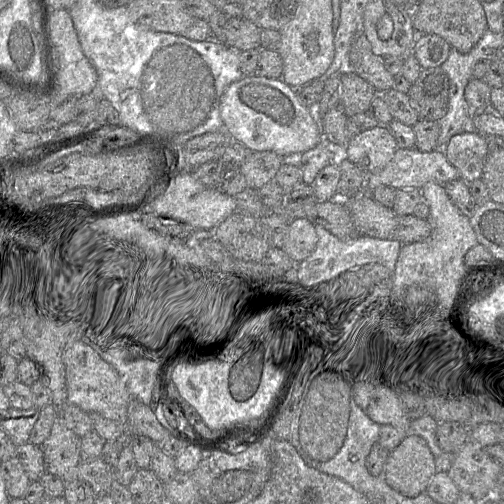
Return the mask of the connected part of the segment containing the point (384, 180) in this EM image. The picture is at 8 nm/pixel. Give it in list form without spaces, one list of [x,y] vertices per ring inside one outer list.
[[[416,148],[396,149],[392,159],[382,170],[368,174],[367,189],[376,186],[388,186],[395,190],[420,189],[426,183],[444,185],[458,178],[458,170],[449,163],[441,150],[422,152]]]

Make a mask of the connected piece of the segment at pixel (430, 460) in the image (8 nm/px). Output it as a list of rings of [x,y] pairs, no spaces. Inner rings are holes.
[[[408,434],[390,451],[383,477],[393,489],[416,497],[426,491],[436,472],[435,457],[426,440],[419,435]]]

